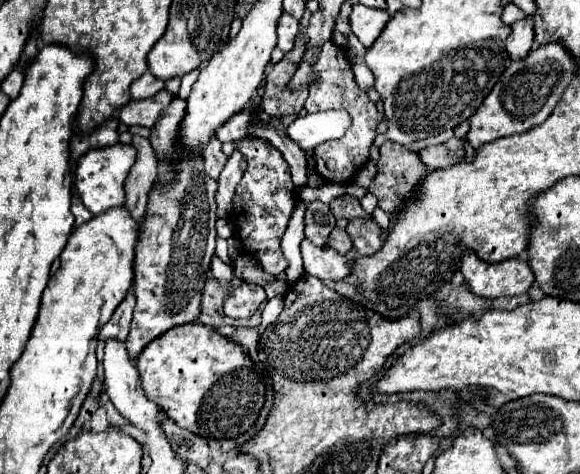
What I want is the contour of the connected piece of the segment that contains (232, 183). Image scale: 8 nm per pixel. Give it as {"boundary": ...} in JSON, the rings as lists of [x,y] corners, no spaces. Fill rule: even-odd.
{"boundary":[[[235,149],[233,155],[229,157],[221,177],[219,177],[219,189],[217,189],[217,195],[215,195],[217,217],[219,219],[227,219],[231,215],[235,187],[241,181],[245,169],[247,169],[247,159],[245,159],[245,155],[239,149]]]}

